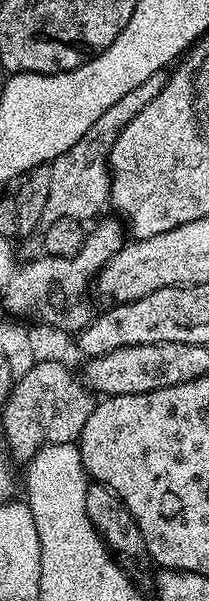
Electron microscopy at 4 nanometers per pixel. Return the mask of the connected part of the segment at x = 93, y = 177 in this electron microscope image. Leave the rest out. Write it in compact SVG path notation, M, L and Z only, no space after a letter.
M158 73L147 77L147 81L143 81L143 85L135 85L135 89L131 89L131 93L127 93L127 97L119 97L119 101L115 101L115 105L111 105L111 109L107 109L107 113L103 113L103 117L99 117L99 121L95 121L95 125L91 125L91 129L87 129L87 133L79 141L75 141L75 145L71 145L71 149L67 149L67 153L63 153L53 160L49 167L51 194L47 196L45 202L41 218L42 224L54 223L59 221L59 217L68 215L73 219L93 221L104 212L101 210L109 203L111 178L109 154L111 149L121 130L131 121L131 117L135 117L135 113L139 113L139 109L143 109L143 105L147 105L147 101L151 101L160 93L165 81L166 76Z

